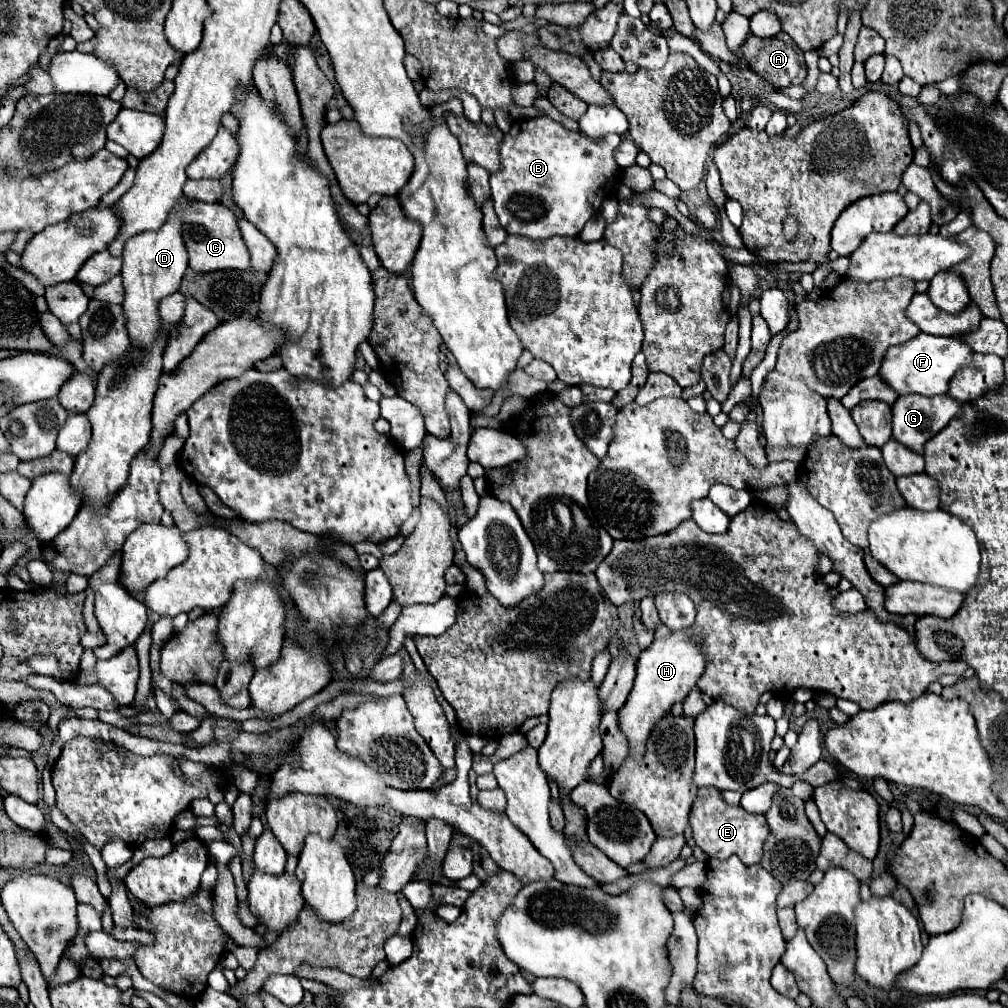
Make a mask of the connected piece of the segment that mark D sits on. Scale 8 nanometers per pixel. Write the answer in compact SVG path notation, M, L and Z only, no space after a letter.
M182 196L176 206L172 208L168 220L164 226L156 232L142 232L132 236L126 246L124 246L124 266L122 266L122 278L124 278L124 290L126 290L126 300L124 300L124 312L128 316L128 334L132 342L138 342L142 348L152 346L158 328L162 326L162 320L158 316L158 302L174 294L180 288L184 270L188 268L188 250L184 246L182 238L182 222L184 214L190 206L190 198Z

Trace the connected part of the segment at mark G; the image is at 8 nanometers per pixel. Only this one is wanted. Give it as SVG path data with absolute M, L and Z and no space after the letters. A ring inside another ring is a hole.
M906 394L898 396L898 400L892 404L892 438L904 444L906 448L922 454L924 444L934 438L940 430L948 426L948 422L962 414L962 404L956 402L952 396L936 396L936 398L924 398L920 394Z

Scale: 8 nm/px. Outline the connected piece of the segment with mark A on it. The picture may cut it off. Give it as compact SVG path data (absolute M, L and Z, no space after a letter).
M786 32L774 38L750 36L742 44L742 58L760 78L772 82L774 88L796 86L806 78L804 52Z

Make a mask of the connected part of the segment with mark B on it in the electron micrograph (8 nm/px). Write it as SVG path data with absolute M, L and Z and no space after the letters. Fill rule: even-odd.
M548 116L514 122L500 144L502 170L490 176L492 202L502 228L532 240L578 236L620 180L620 166L614 160L620 142L616 134L590 140Z

